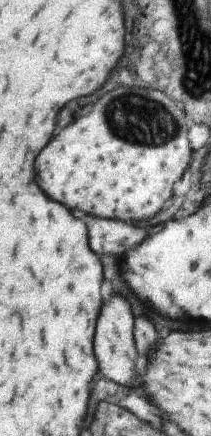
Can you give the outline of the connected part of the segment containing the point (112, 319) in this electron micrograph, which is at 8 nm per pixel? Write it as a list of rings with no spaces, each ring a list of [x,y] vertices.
[[[111,294],[99,310],[97,322],[95,322],[95,336],[93,336],[93,354],[97,360],[99,374],[103,378],[109,378],[119,384],[129,384],[135,378],[135,346],[133,346],[133,336],[131,336],[131,308],[125,298],[119,294]]]

